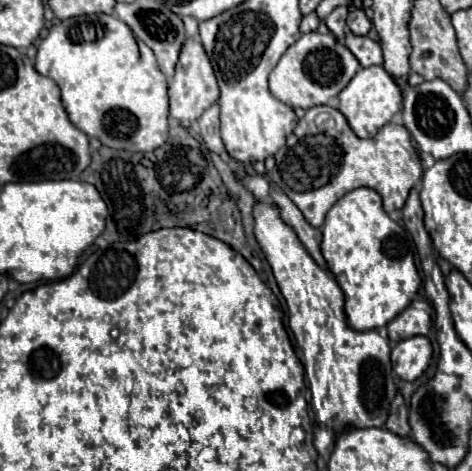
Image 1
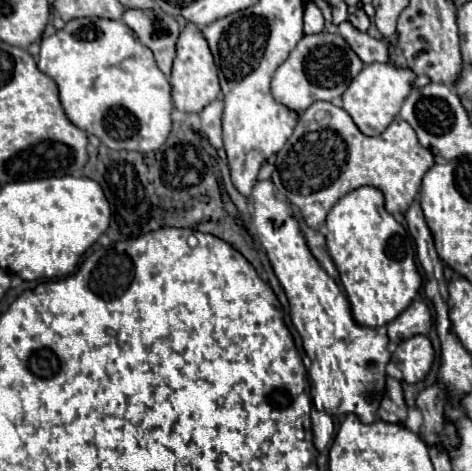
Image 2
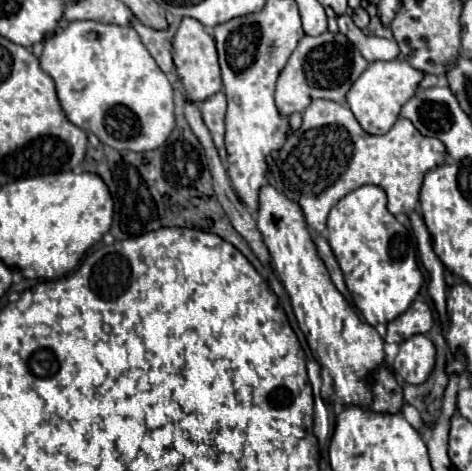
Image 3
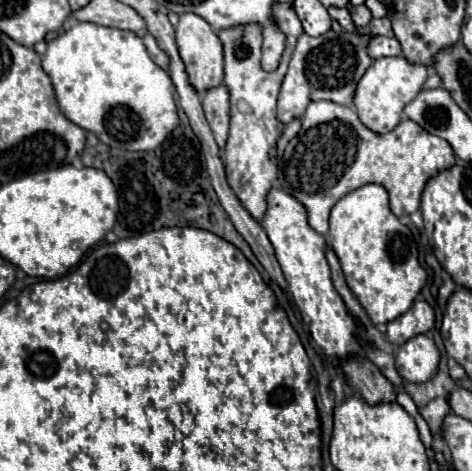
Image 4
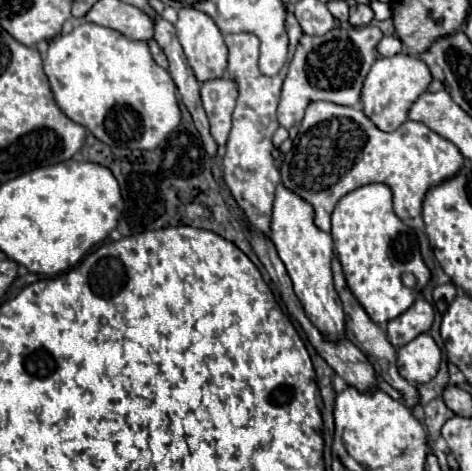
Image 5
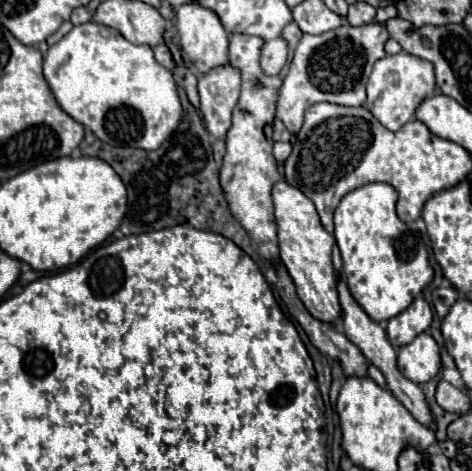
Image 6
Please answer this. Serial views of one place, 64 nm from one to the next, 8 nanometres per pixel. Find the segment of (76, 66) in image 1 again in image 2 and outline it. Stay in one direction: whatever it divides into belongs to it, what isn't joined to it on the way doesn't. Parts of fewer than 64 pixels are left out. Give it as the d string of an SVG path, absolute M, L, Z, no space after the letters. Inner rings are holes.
M76 18L66 22L66 26L50 38L44 38L40 46L38 68L58 84L62 108L74 126L86 134L94 134L102 144L114 150L154 152L164 144L172 130L172 86L158 70L152 51L138 41L136 34L124 22Z

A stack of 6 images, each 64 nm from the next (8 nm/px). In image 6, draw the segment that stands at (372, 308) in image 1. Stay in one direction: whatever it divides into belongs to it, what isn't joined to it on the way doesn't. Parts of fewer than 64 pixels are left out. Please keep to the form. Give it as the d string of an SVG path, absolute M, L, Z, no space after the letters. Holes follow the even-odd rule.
M366 184L348 192L334 214L334 236L344 262L342 274L356 302L376 322L398 316L434 276L426 246L424 250L416 250L418 240L396 216L396 200L398 192L390 184Z

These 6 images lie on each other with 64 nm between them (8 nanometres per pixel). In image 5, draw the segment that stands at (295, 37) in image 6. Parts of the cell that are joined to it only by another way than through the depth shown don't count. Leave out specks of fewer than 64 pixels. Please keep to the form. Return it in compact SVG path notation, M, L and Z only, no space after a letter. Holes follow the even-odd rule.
M292 12L288 14L288 20L286 20L286 32L288 32L288 38L290 38L288 54L292 54L294 48L296 48L296 44L298 44L298 40L300 40L300 36L304 34L302 28L300 28L300 24L298 24L298 20L292 16Z

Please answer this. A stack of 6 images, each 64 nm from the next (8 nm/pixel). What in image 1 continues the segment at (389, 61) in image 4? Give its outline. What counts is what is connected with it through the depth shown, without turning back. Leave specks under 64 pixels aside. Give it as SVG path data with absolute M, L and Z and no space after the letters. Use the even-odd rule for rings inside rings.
M368 66L360 68L350 84L340 92L340 106L338 110L348 118L352 130L360 138L372 138L382 126L386 126L394 114L402 108L402 86L384 70L384 66Z

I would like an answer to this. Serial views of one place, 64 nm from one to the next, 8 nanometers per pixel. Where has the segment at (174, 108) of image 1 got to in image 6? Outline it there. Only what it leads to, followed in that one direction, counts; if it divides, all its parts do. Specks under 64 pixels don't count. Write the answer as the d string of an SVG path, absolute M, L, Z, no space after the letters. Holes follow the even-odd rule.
M182 4L176 10L176 16L178 16L176 30L178 30L180 46L200 74L208 72L208 68L214 68L216 64L226 64L228 62L228 44L230 44L228 42L228 32L224 30L216 12L212 12L210 8L200 6L200 4Z

